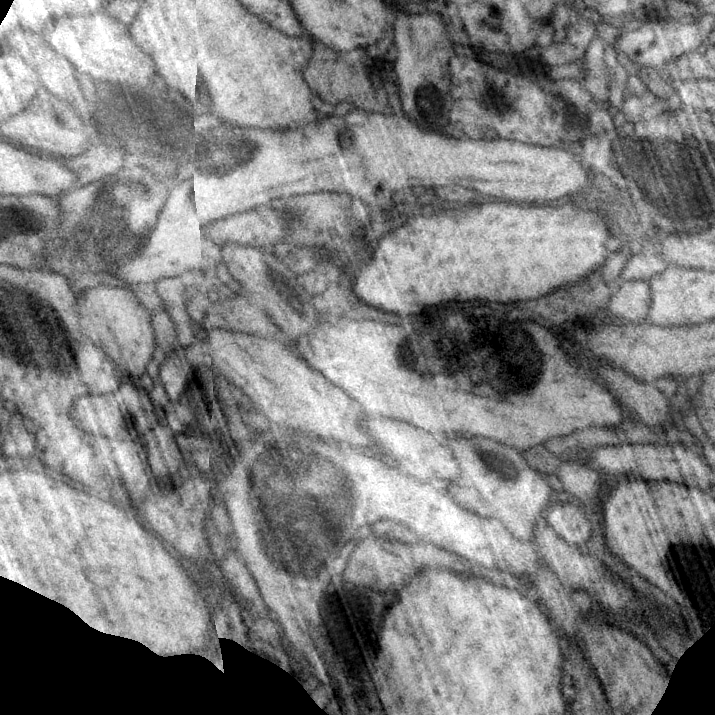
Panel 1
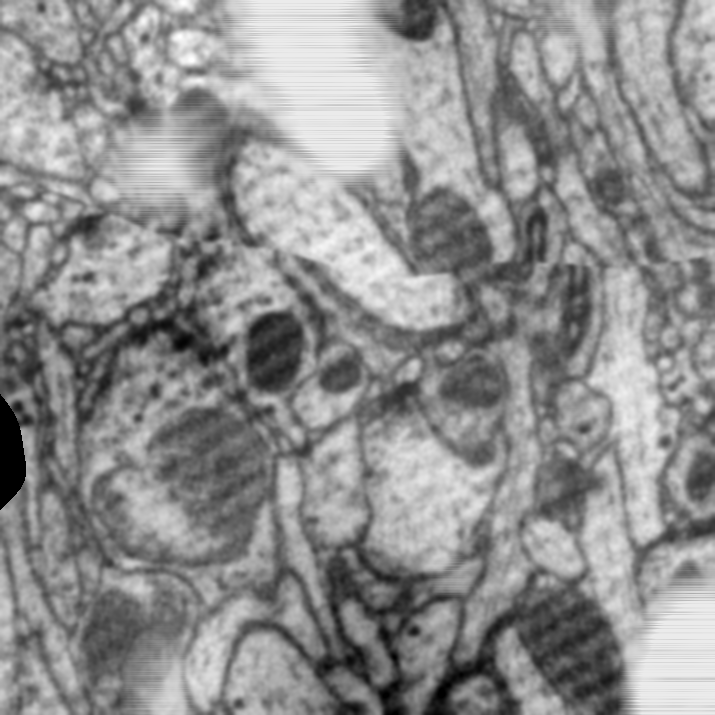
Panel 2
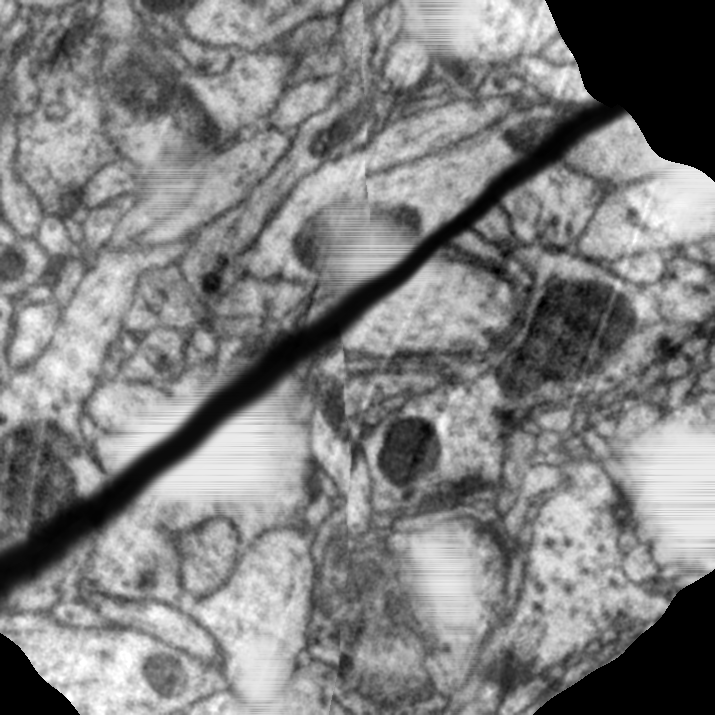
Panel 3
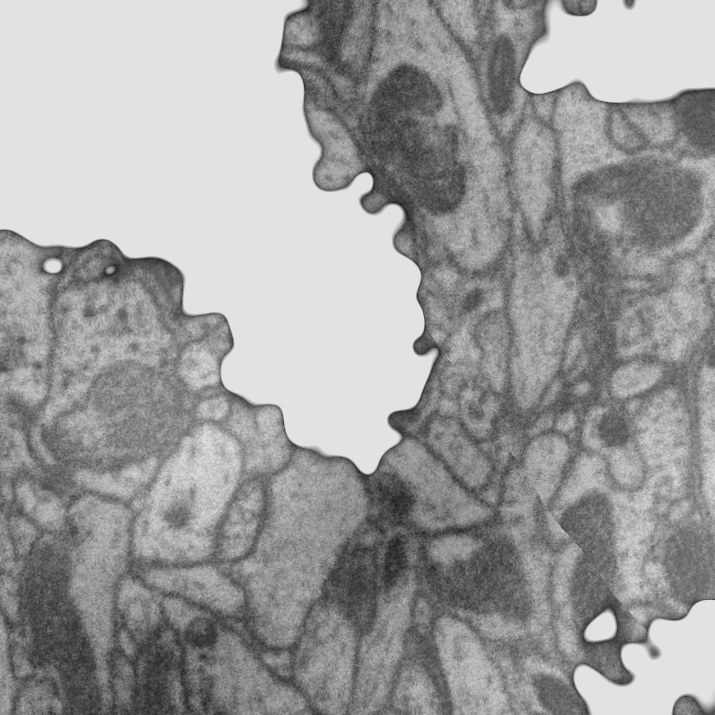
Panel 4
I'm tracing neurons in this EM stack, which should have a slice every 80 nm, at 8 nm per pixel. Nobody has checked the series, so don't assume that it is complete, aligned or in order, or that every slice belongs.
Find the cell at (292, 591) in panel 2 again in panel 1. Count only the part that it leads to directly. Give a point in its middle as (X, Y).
(337, 3)

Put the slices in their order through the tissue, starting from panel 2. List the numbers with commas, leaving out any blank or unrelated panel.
2, 3, 4, 1

